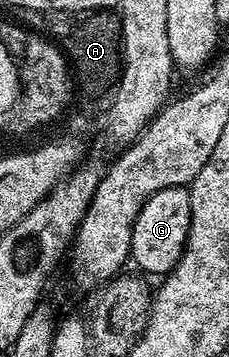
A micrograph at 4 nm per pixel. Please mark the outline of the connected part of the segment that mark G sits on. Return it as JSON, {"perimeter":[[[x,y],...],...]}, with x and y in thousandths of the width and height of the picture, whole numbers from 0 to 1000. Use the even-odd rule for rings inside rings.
{"perimeter":[[[812,521],[703,529],[703,541],[668,541],[651,563],[598,597],[598,619],[581,630],[581,675],[572,678],[568,734],[594,737],[624,759],[707,776],[751,759],[808,697],[808,675],[825,664],[830,532]]]}

